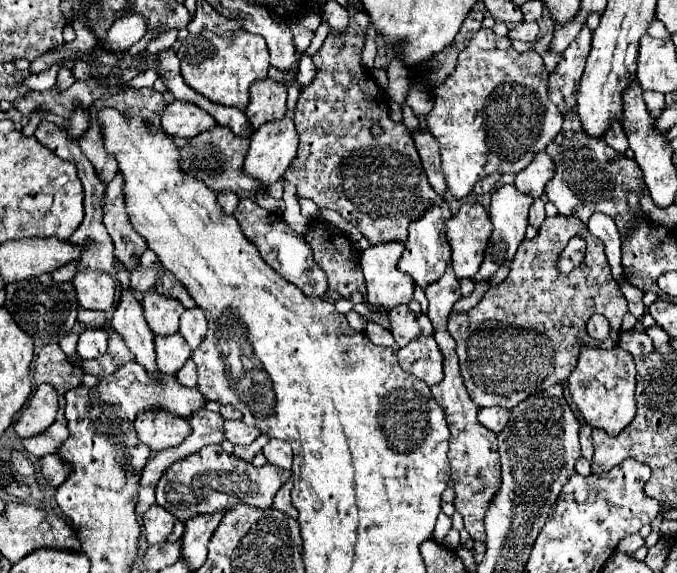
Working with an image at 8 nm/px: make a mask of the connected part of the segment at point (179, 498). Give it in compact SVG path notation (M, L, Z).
M213 444L213 446L201 448L201 452L195 452L193 456L177 460L177 464L173 464L173 468L169 472L165 472L165 476L161 476L161 480L157 484L157 500L155 500L155 504L165 508L167 512L171 512L181 522L187 522L197 514L213 514L213 512L219 512L219 510L227 512L237 504L249 504L249 506L265 510L265 508L271 508L277 490L289 478L291 478L291 470L283 470L283 468L277 468L273 464L265 464L261 468L255 468L251 462L245 462L245 460L233 456L233 454L229 456L221 446Z

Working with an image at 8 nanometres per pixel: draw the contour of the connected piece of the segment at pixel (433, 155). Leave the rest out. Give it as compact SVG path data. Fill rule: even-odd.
M415 132L413 134L417 152L421 156L425 174L429 184L437 194L445 194L445 176L441 176L441 160L439 160L439 144L429 132Z

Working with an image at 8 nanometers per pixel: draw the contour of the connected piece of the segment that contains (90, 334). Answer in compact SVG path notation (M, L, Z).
M87 328L81 332L79 336L79 344L77 344L77 352L83 360L91 360L91 358L101 358L107 352L107 344L109 344L109 334L107 330L101 328Z

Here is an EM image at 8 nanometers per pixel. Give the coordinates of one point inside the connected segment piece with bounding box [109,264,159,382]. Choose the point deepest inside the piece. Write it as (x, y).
(128, 322)

